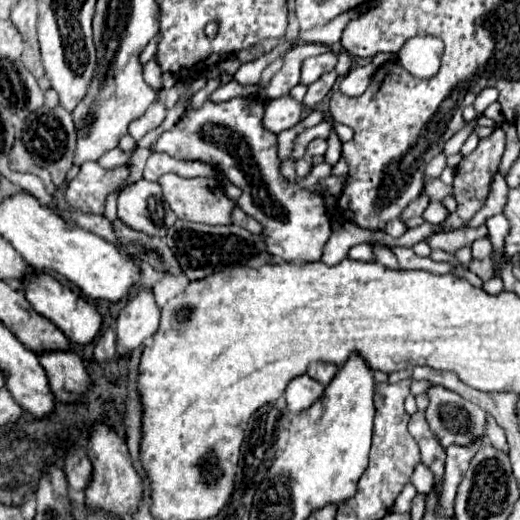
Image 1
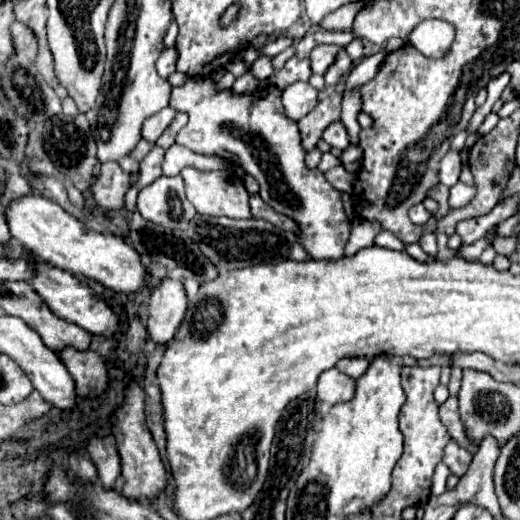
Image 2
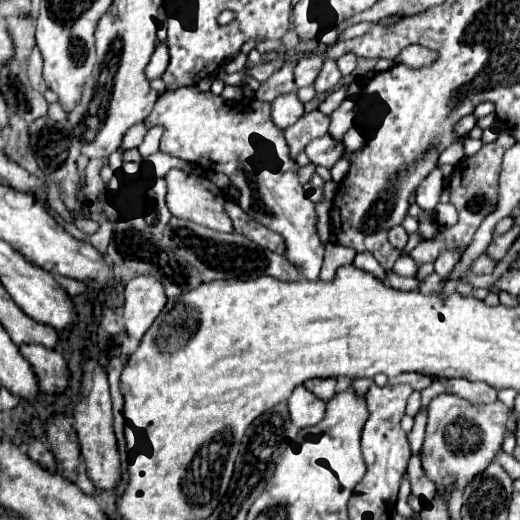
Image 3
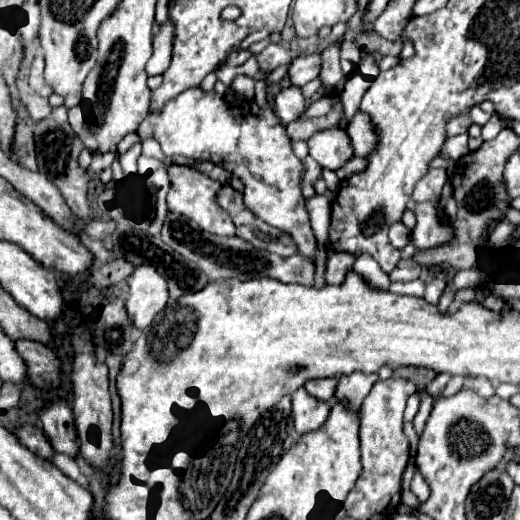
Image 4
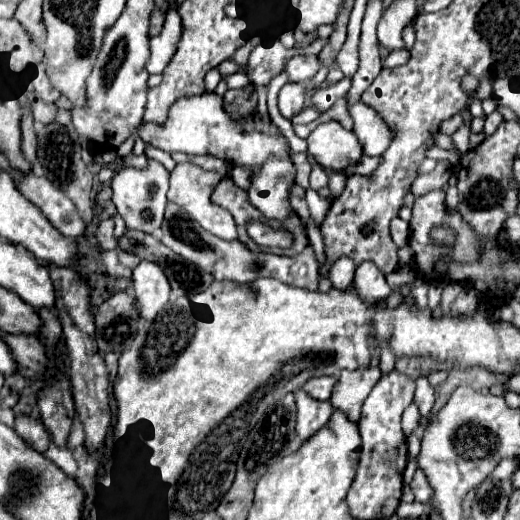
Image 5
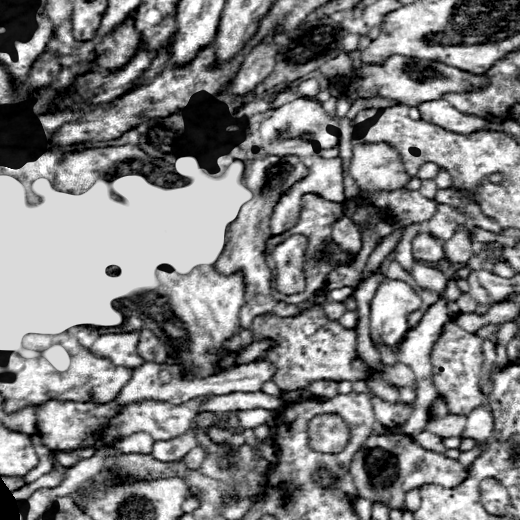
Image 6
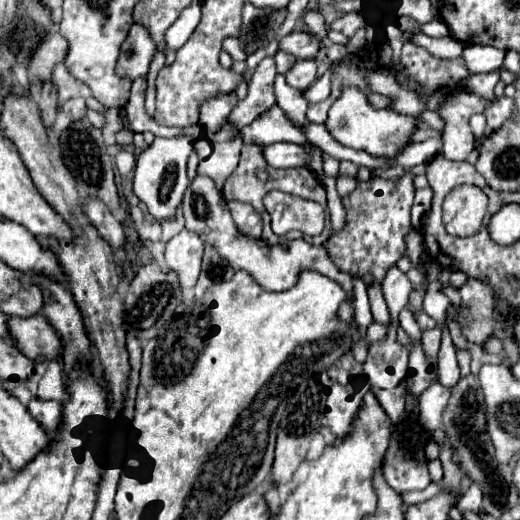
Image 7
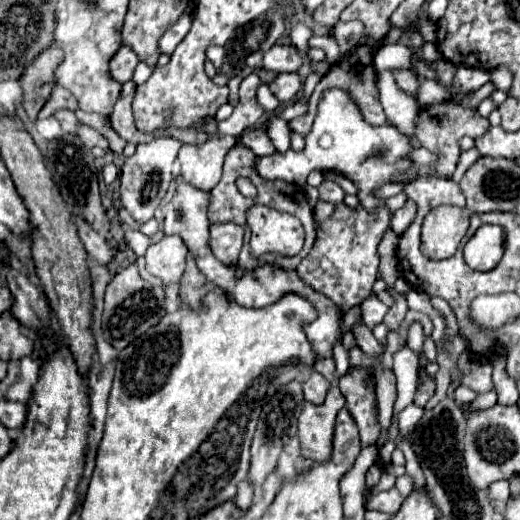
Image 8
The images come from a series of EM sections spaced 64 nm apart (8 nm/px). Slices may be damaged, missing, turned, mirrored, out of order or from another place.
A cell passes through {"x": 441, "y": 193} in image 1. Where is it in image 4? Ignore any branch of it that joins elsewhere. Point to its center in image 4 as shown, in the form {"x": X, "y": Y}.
{"x": 429, "y": 190}

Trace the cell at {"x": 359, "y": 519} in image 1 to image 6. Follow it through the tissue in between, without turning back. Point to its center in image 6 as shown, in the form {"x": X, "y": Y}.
{"x": 62, "y": 426}

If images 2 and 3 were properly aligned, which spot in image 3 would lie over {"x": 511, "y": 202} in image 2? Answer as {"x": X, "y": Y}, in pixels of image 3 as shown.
{"x": 489, "y": 230}

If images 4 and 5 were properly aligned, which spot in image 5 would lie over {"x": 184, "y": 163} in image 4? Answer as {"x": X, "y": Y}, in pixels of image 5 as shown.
{"x": 184, "y": 163}

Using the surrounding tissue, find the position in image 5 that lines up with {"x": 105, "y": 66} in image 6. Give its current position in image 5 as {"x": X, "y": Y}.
{"x": 35, "y": 365}

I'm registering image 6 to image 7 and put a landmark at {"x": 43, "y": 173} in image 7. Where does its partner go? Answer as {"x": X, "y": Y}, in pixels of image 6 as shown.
{"x": 283, "y": 12}

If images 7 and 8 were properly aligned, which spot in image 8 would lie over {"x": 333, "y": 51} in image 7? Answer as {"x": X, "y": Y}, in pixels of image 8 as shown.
{"x": 319, "y": 69}

